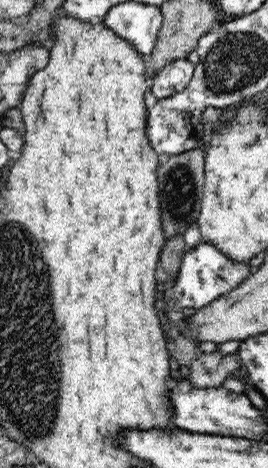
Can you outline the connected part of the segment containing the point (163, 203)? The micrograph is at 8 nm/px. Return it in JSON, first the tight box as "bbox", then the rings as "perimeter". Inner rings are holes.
{"bbox":[157,147,204,239],"perimeter":[[[202,147],[169,156],[165,163],[159,164],[157,175],[162,228],[165,238],[173,239],[173,235],[177,235],[177,233],[184,235],[186,227],[198,221],[204,185],[204,152]]]}

